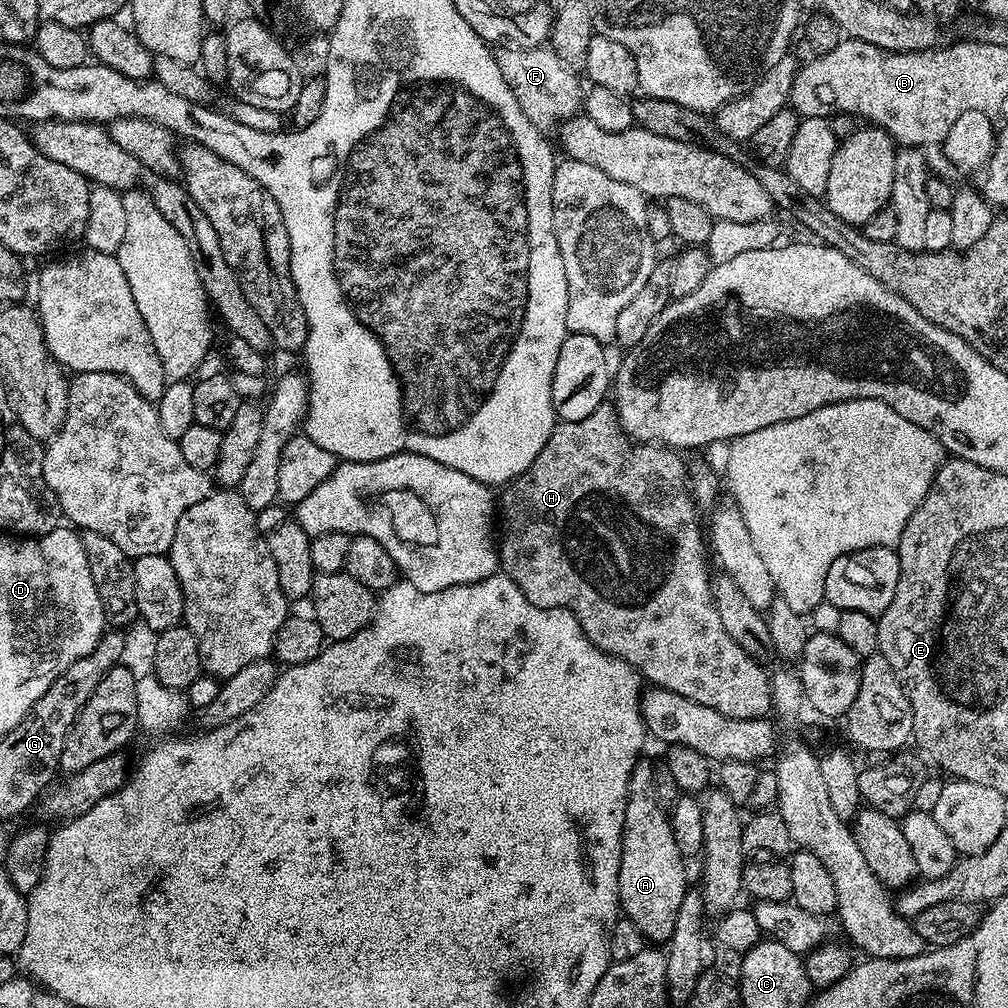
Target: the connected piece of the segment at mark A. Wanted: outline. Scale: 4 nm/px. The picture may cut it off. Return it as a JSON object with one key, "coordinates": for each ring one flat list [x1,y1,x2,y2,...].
{"coordinates":[[647,758,636,761,628,783,628,801,626,802,626,818,622,834,622,854,618,870,618,890,620,891,620,906,623,915,644,935,645,941,666,942,674,934,674,922,678,918,678,910,682,906,682,898,690,890,688,872,684,869,686,857,674,843,674,830,669,813,658,806,658,798,654,794,654,764]]}

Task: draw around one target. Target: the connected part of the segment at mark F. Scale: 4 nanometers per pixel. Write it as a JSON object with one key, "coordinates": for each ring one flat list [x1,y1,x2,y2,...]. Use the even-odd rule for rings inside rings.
{"coordinates":[[506,46,503,48,506,49,495,53,499,69,511,93,514,94,515,101,532,125,546,132,549,131,548,128,557,127,579,113,584,97,583,87,580,88,578,82,579,77,558,61,551,47]]}

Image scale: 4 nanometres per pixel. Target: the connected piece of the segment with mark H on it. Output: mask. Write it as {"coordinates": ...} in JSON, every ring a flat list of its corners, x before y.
{"coordinates":[[605,402,605,403,603,403,603,404,600,404,600,405,599,405,599,406,598,406,598,410,594,410,594,414,586,414,586,418,582,418,582,419,581,419,581,420,579,420,579,421,578,421,578,422,570,422,570,421,569,421,569,420,562,420,562,421,559,421,559,423,557,423,557,426,556,426,556,428,555,428,555,429,554,429,554,430,553,430,553,431,552,431,552,433,551,433,551,434,550,434,550,438,549,438,549,439,548,439,548,441,547,441,547,442,546,442,546,446,542,446,542,450,541,450,541,451,540,451,540,453,539,453,539,454,538,454,538,458,534,458,534,462,530,462,530,466,529,466,529,467,528,467,528,468,527,468,527,470,525,470,525,471,524,471,524,472,523,472,523,474,521,474,521,475,520,475,520,477,518,477,518,479,516,479,516,480,514,480,514,481,512,481,512,483,511,483,511,484,509,484,509,485,507,485,507,487,505,487,505,488,504,488,504,489,503,489,503,491,501,491,501,492,504,492,504,493,502,493,502,494,501,494,501,496,500,496,500,493,499,493,499,496,498,496,498,564,499,564,499,567,500,567,500,568,501,568,501,569,502,569,502,572,503,572,503,575,505,575,505,576,508,576,508,577,509,577,509,578,511,578,511,579,512,579,512,581,514,581,514,582,515,582,515,584,516,584,516,585,517,585,517,586,518,586,518,590,522,590,522,594,523,594,523,595,524,595,524,596,525,596,525,598,526,598,526,599,528,599,528,600,529,600,529,601,530,601,530,602,531,602,531,604,533,604,533,605,534,605,534,606,538,606,538,607,539,607,539,608,564,608,564,609,566,609,566,610,567,610,567,612,571,612,571,614,572,614,572,616,573,616,573,618,574,618,574,619,576,619,576,620,577,620,577,622,579,622,579,624,580,624,580,625,581,625,581,626,582,626,582,630,583,630,583,631,584,631,584,633,585,633,585,634,586,634,586,638,587,638,587,639,588,639,588,640,589,640,589,641,590,641,590,642,591,642,591,643,592,643,592,644,593,644,593,645,594,645,594,646,598,646,598,647,599,647,599,648,600,648,600,649,601,649,601,650,602,650,602,651,604,651,604,652,605,652,605,653,606,653,606,654,610,654,610,655,611,655,611,656,616,656,616,657,617,657,617,658,618,658,618,659,620,659,620,660,625,660,625,662,626,662,626,663,627,663,627,664,629,664,629,665,630,665,630,666,631,666,631,668,635,668,635,669,636,669,636,671,637,671,637,672,639,672,639,673,640,673,640,675,641,675,641,677,643,677,643,679,644,679,644,680,645,680,645,681,647,681,647,683,648,683,648,684,649,684,649,685,652,685,652,686,655,686,655,687,657,687,657,688,665,688,665,689,666,689,666,690,670,690,670,691,671,691,671,692,673,692,673,693,674,693,674,694,682,694,682,698,690,698,690,702,698,702,698,703,699,703,699,704,705,704,705,705,706,705,706,706,710,706,710,710,718,710,718,714,722,714,722,715,723,715,723,716,725,716,725,717,726,717,726,718,738,718,738,719,739,719,739,720,758,720,758,719,761,719,761,718,764,718,764,717,767,717,767,716,768,716,768,715,769,715,769,713,771,713,771,712,772,712,772,711,773,711,773,706,772,706,772,686,771,686,771,683,770,683,770,676,769,676,769,673,768,673,768,672,767,672,767,671,766,671,766,672,765,672,765,673,764,673,764,667,765,667,765,665,764,665,764,664,763,664,763,663,760,663,760,662,759,662,759,661,757,661,757,660,754,660,754,659,752,659,752,658,750,658,750,656,749,656,749,655,748,655,748,654,746,654,746,652,745,652,745,651,744,651,744,650,742,650,742,648,741,648,741,647,740,647,740,646,738,646,738,642,734,642,734,638,730,638,730,634,726,634,726,629,724,629,724,628,723,628,723,627,722,627,722,621,720,621,720,619,719,619,719,618,718,618,718,610,717,610,717,609,716,609,716,607,714,607,714,606,713,606,713,604,712,604,712,592,711,592,711,589,710,589,710,576,707,576,707,574,706,574,706,572,705,572,705,570,704,570,704,554,703,554,703,552,702,552,702,551,701,551,701,549,702,549,702,548,703,548,703,546,704,546,704,549,705,549,705,546,706,546,706,538,705,538,705,535,704,535,704,538,703,538,703,536,702,536,702,535,701,535,701,534,700,534,700,520,699,520,699,518,698,518,698,517,696,517,696,511,698,511,698,505,697,505,697,503,696,503,696,501,695,501,695,500,693,500,693,499,692,499,692,493,691,493,691,491,690,491,690,488,689,488,689,484,690,484,690,480,689,480,689,477,688,477,688,476,687,476,687,475,686,475,686,468,685,468,685,472,684,472,684,464,683,464,683,462,682,462,682,461,680,461,680,456,681,456,681,453,680,453,680,452,679,452,679,451,676,451,676,450,673,450,673,449,670,449,670,448,665,448,665,447,663,447,663,446,661,446,661,445,659,445,659,444,641,444,641,443,639,443,639,442,633,442,633,441,631,441,631,440,629,440,629,439,628,439,628,437,627,437,627,436,625,436,625,435,624,435,624,432,623,432,623,430,622,430,622,429,620,429,620,422,619,422,619,420,617,420,617,418,616,418,616,409,615,409,615,407,613,407,613,405,612,405,612,404,611,404,611,403,608,403,608,402]]}

